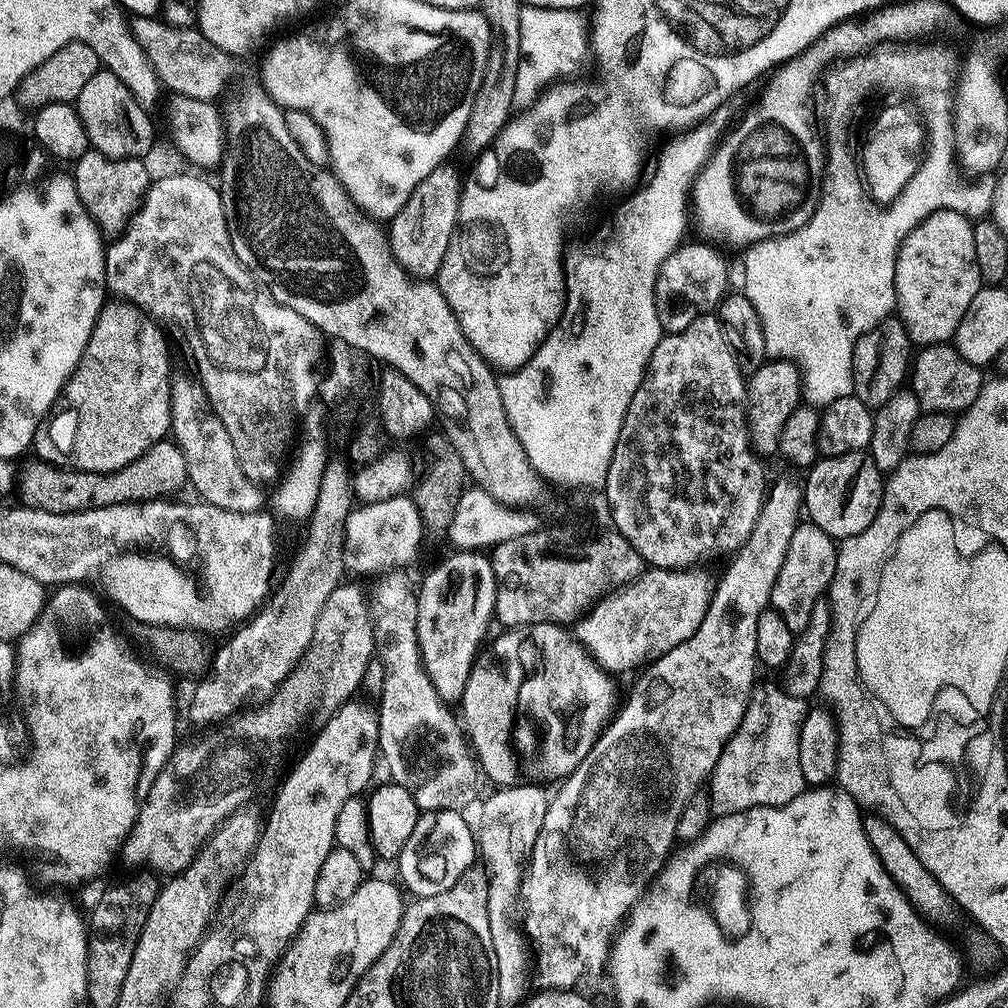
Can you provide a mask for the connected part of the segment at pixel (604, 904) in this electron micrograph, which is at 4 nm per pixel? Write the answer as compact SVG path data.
M799 479L776 480L773 484L771 481L764 498L764 505L758 514L758 522L754 524L754 530L750 532L750 538L727 561L727 564L729 564L728 569L724 572L724 577L718 582L715 581L712 601L702 618L702 626L698 626L698 630L694 630L694 634L690 634L690 638L686 638L686 642L674 646L674 650L663 652L661 656L655 657L643 669L643 672L645 672L633 688L632 693L629 694L624 709L620 713L617 711L611 717L607 727L597 735L593 748L586 754L586 758L583 758L580 765L569 776L563 777L561 784L564 785L556 793L551 793L545 822L542 824L541 832L537 835L537 841L534 842L532 853L527 859L527 865L523 869L518 889L518 899L520 898L520 904L524 907L524 928L522 927L522 932L529 941L532 939L532 948L536 951L537 985L535 987L537 989L576 990L581 987L579 984L583 980L598 975L603 968L605 971L609 967L614 941L617 939L622 925L628 920L630 913L636 908L639 901L643 899L652 881L656 879L656 875L663 870L665 860L673 851L674 846L672 844L677 843L676 831L682 812L692 796L697 795L711 777L726 742L736 733L736 728L742 722L742 718L746 714L746 706L752 697L752 690L758 683L758 677L756 677L758 661L755 652L758 618L769 607L774 582L778 578L778 570L782 570L782 558L786 558L786 546L790 546L790 538L794 538L794 530L802 523L803 506L804 494Z

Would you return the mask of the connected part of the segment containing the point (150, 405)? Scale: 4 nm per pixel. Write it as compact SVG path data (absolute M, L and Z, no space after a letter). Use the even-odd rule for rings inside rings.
M127 302L105 303L78 366L64 384L50 415L38 426L35 451L40 451L45 461L59 462L77 472L116 472L165 439L172 427L174 379L172 364L168 361L168 344L165 329L141 308Z

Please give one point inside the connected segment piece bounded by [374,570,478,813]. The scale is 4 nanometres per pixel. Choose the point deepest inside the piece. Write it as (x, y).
(423, 743)

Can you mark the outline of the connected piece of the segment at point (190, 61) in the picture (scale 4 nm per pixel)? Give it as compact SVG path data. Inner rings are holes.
M138 16L131 21L132 36L140 43L150 66L154 66L156 77L160 80L165 89L169 88L169 93L195 100L219 101L219 96L228 88L228 83L232 80L236 68L233 57L227 56L218 46L214 46L204 36L201 36L200 29L193 26L190 28L174 28L165 24L163 19L156 16Z

